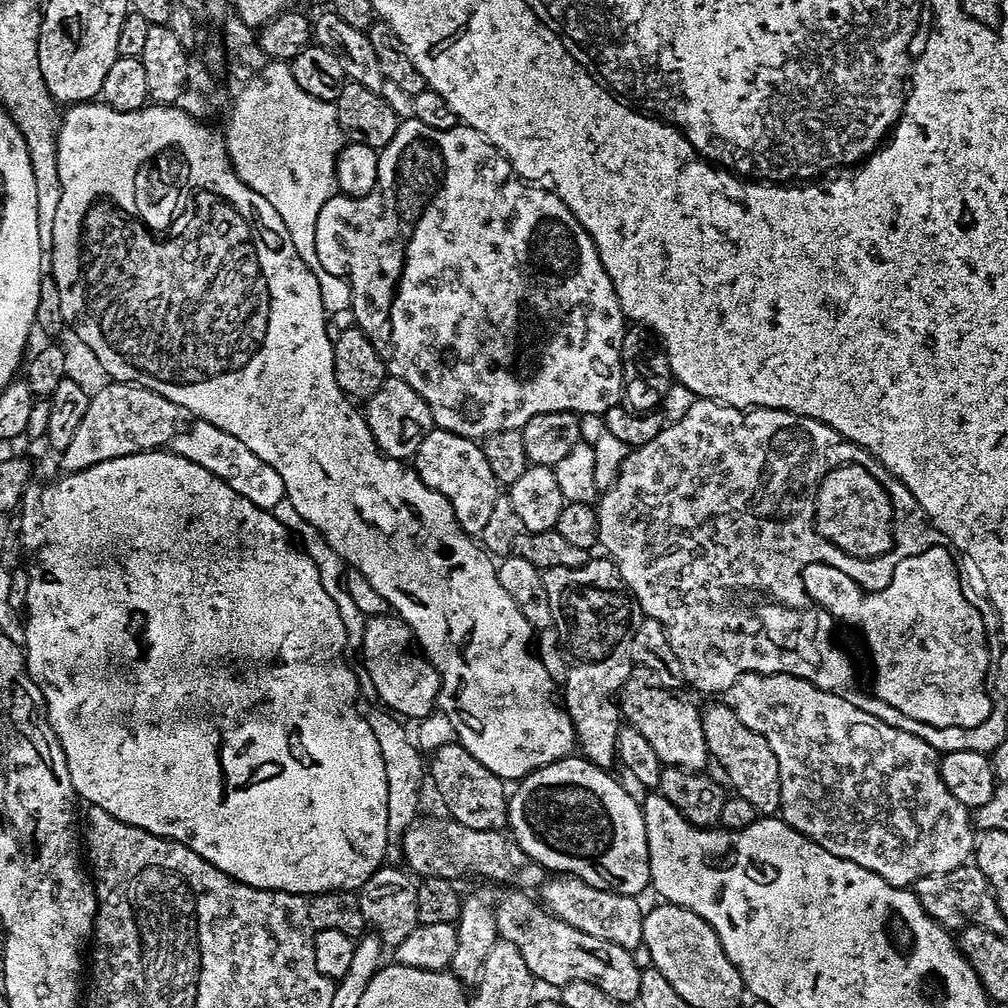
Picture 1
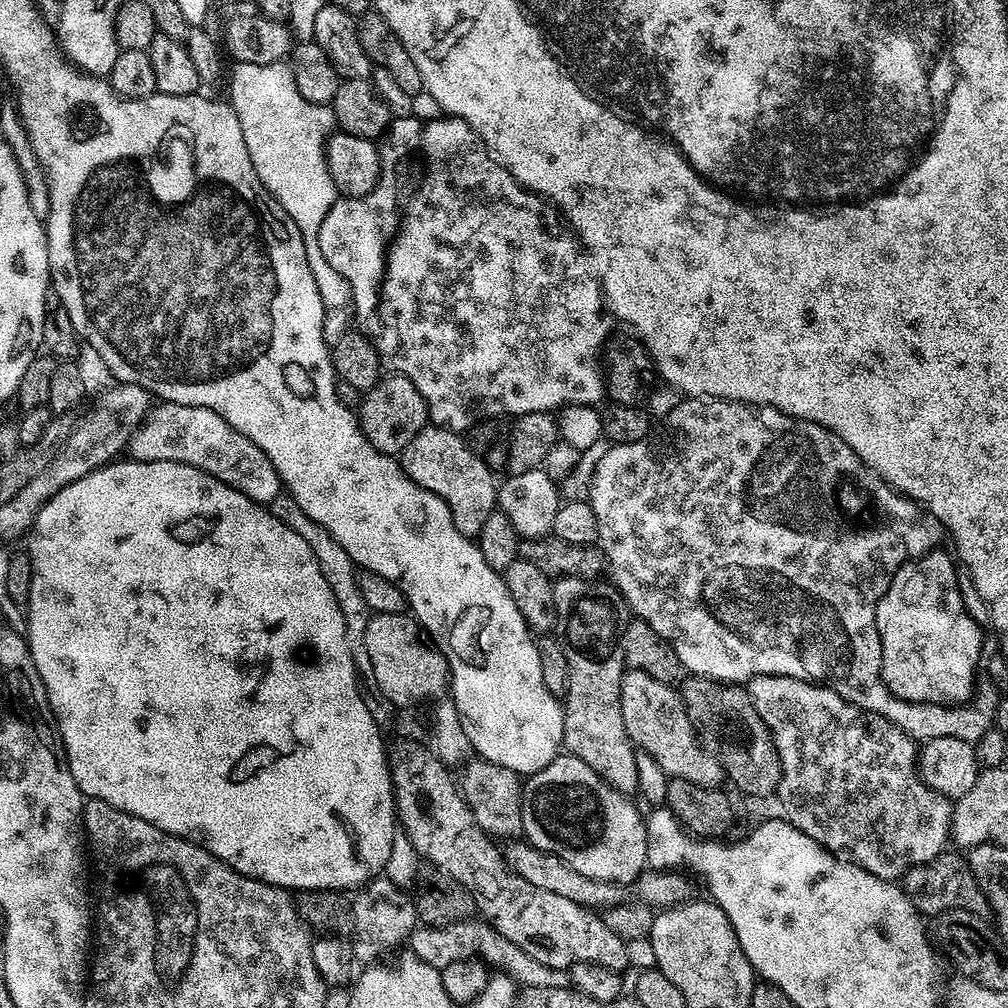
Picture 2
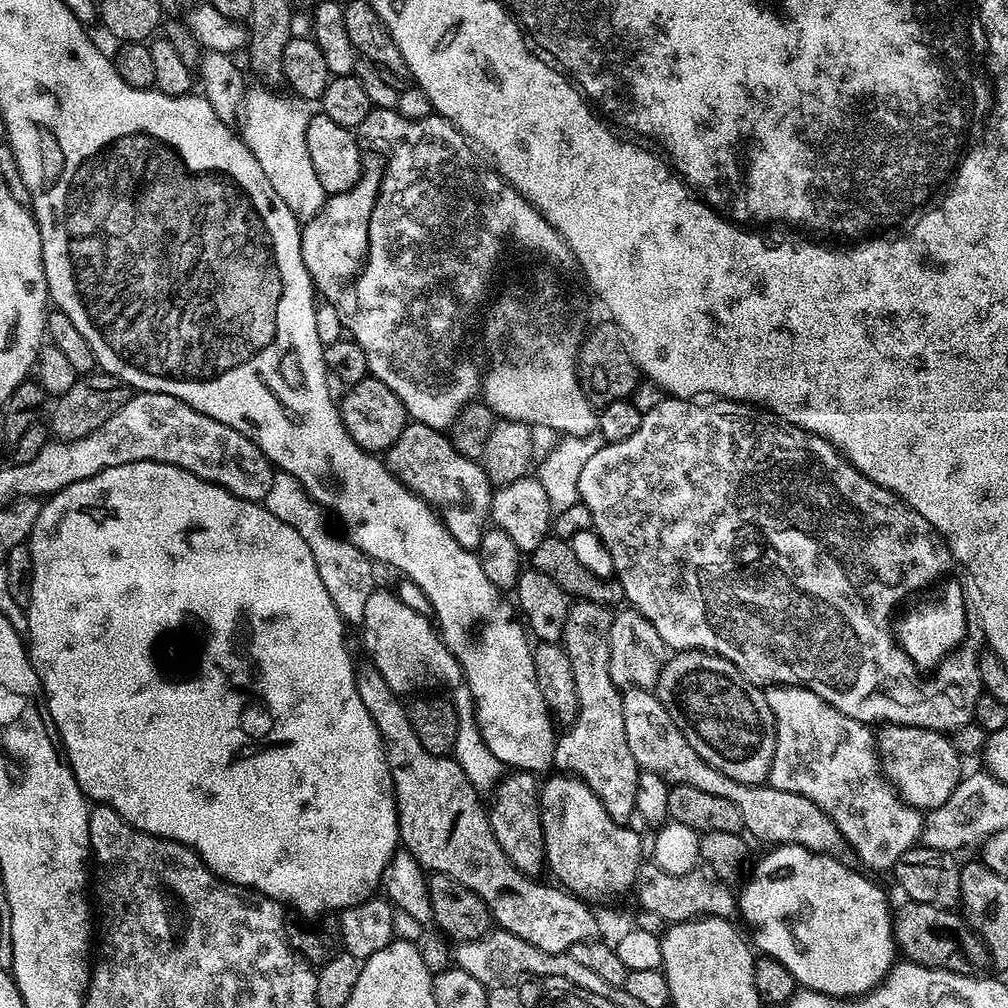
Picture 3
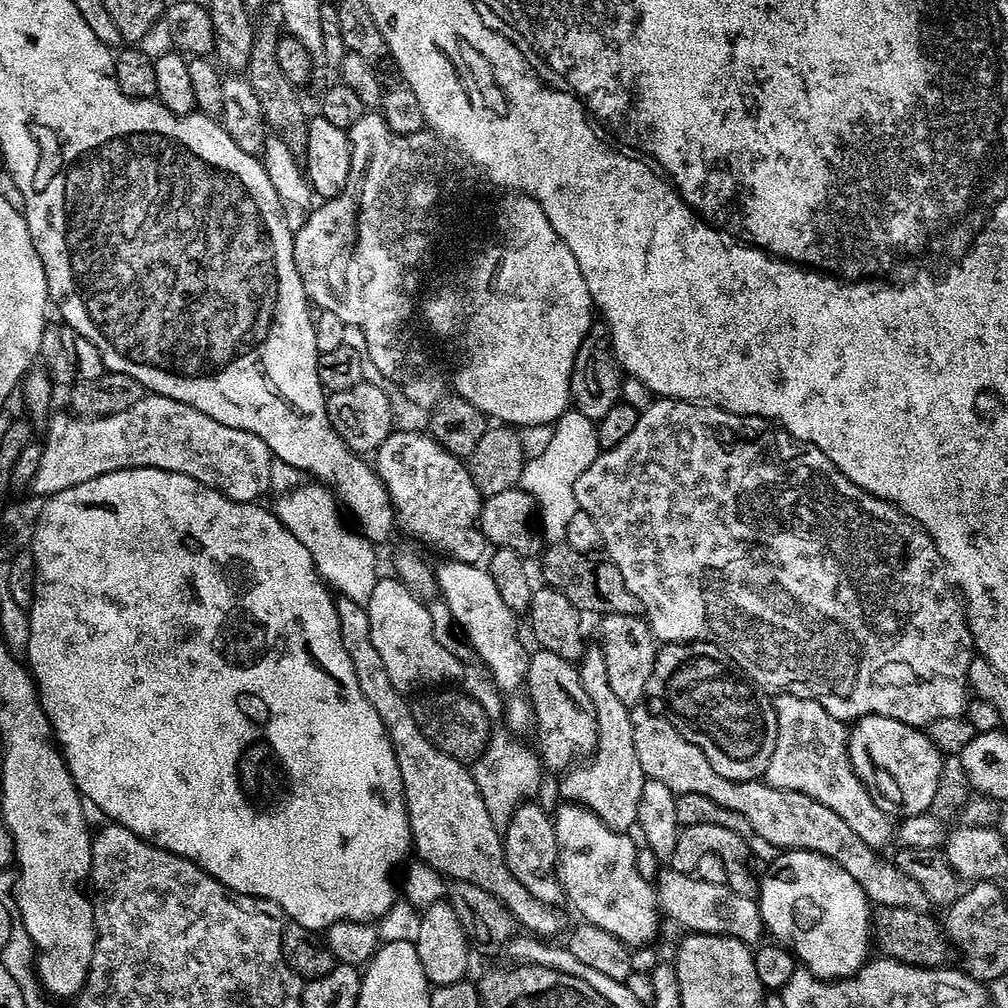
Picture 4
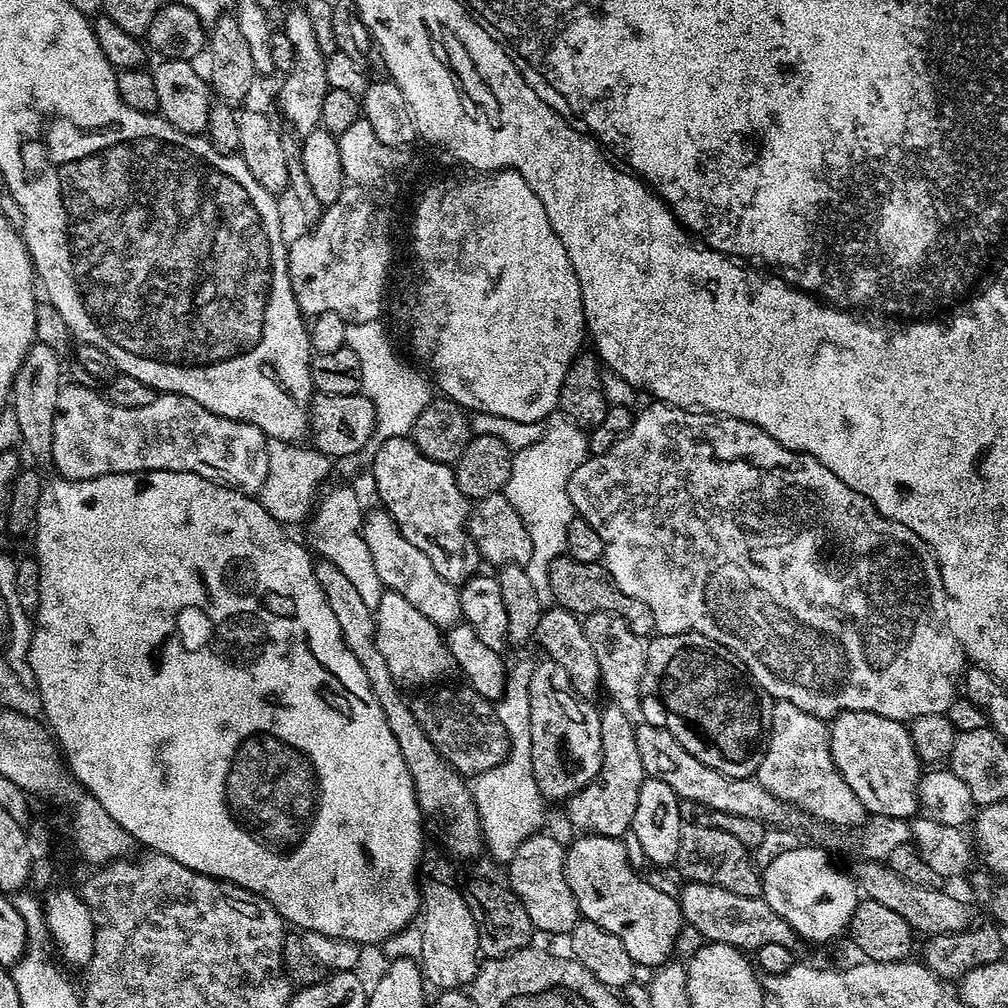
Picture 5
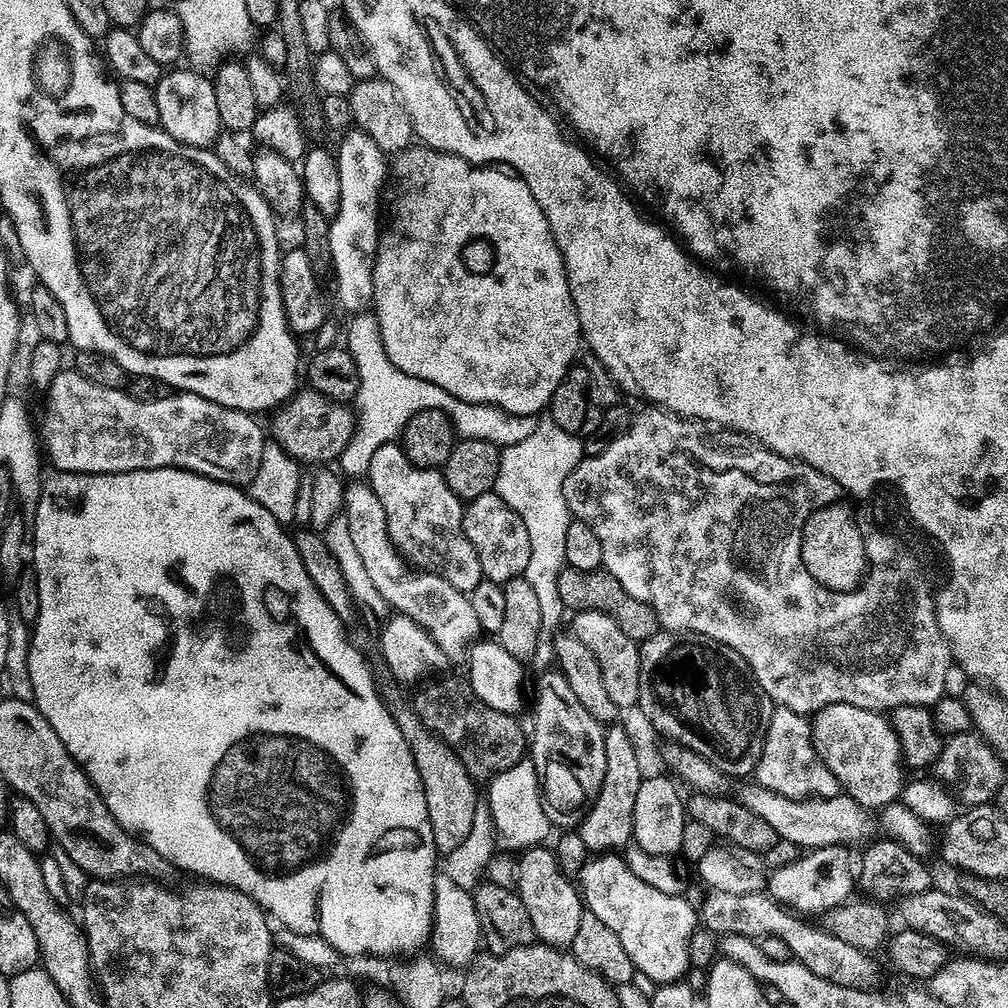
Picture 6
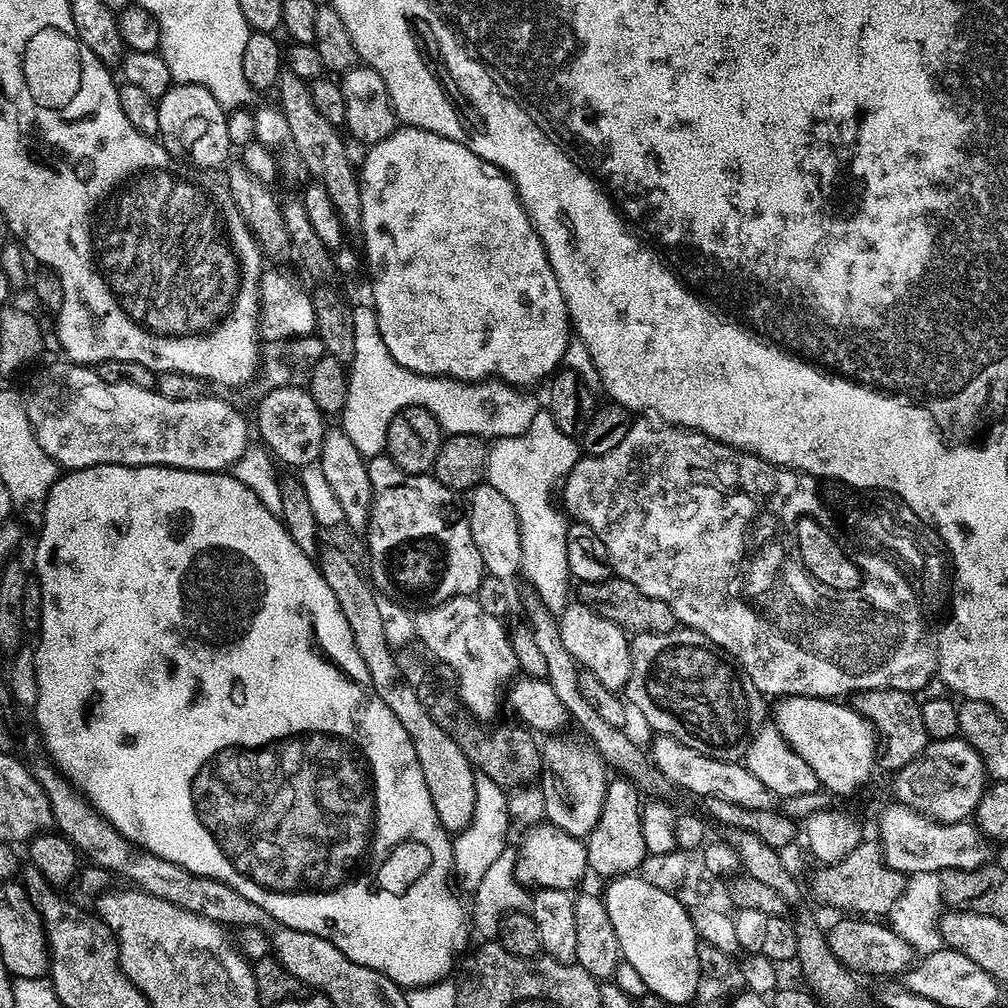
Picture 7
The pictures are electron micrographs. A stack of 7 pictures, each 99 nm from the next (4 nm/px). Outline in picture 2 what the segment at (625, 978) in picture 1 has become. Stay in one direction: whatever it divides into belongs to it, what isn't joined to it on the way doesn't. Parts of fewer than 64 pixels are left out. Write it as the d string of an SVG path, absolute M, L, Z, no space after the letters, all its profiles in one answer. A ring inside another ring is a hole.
M473 813L468 815L466 826L456 832L450 844L452 844L452 854L448 858L450 862L433 862L431 867L440 868L446 874L450 874L450 878L457 880L463 888L467 888L472 893L475 911L491 924L494 930L498 930L502 938L510 938L510 942L524 949L526 954L530 954L530 958L534 958L545 969L568 968L575 960L605 964L608 967L605 969L608 970L620 970L616 968L627 966L629 945L621 940L618 934L611 932L593 909L581 908L579 904L570 902L570 898L562 898L550 890L541 890L512 871L508 867L505 853L501 849L500 852L496 849L497 841L480 829Z

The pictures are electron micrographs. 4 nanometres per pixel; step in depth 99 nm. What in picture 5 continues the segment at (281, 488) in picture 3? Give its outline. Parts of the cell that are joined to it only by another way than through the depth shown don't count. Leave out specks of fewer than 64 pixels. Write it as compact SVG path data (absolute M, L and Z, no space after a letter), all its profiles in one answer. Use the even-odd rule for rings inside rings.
M336 488L323 500L324 497L315 505L314 511L307 521L307 547L313 553L320 552L316 554L323 559L334 562L334 566L338 566L338 570L342 570L342 574L346 574L346 579L358 589L362 602L366 602L366 606L370 606L374 610L386 589L378 578L378 570L374 570L370 550L366 550L362 531L365 513L360 512L360 496L352 488Z

